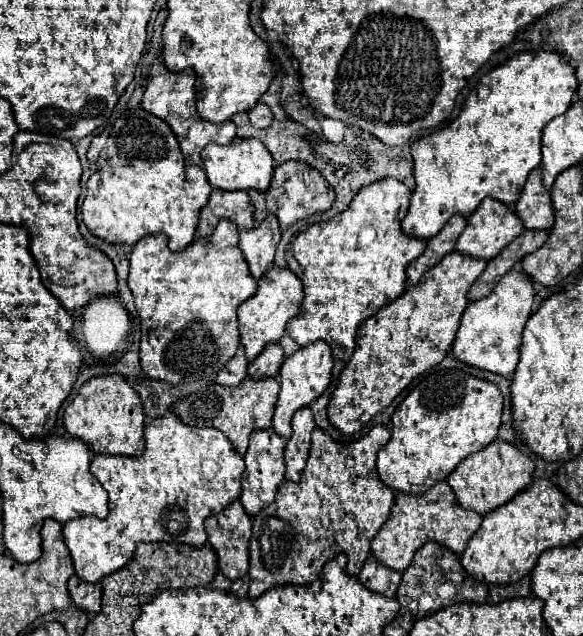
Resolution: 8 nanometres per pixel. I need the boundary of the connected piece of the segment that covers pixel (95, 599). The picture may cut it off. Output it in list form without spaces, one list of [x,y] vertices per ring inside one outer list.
[[[76,575],[70,577],[68,581],[68,593],[70,593],[70,599],[74,601],[74,605],[78,609],[84,609],[88,613],[94,613],[98,615],[100,613],[100,597],[102,597],[102,587],[96,583],[96,585],[90,585],[90,583],[84,583],[80,581]]]

